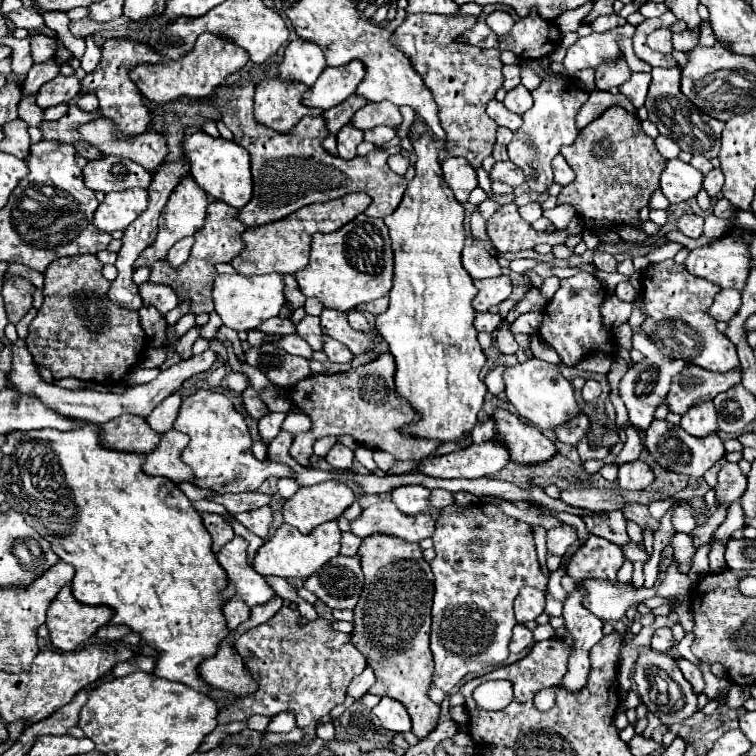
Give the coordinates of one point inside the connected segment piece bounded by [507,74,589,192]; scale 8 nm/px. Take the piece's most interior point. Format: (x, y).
(549, 124)

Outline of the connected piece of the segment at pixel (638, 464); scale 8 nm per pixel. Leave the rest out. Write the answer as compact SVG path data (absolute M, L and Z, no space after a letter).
M641 460L619 466L617 484L623 490L645 490L653 482L655 482L655 472L649 468L649 464Z

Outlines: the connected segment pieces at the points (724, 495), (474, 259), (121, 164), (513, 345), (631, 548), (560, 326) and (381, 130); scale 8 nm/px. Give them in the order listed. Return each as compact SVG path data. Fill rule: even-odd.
M727 462L725 466L721 466L719 482L715 486L715 492L717 492L719 500L723 500L727 504L731 504L735 500L741 500L745 488L747 488L747 478L739 470L739 464Z
M465 246L463 248L463 268L473 276L473 280L481 278L495 278L501 274L497 260L479 246Z
M105 156L93 162L87 162L83 168L85 186L95 192L113 192L129 190L135 186L149 188L153 176L133 160L119 156Z
M503 322L501 330L495 334L495 338L497 338L497 348L499 348L503 354L515 354L515 352L517 352L519 344L515 342L515 338L513 338L507 322Z
M629 542L627 546L623 546L623 554L625 554L631 562L637 562L637 560L639 560L639 562L643 562L643 564L649 562L649 558L651 558L645 550L641 550L639 546L635 546L633 542Z
M579 272L573 278L561 280L561 288L553 296L553 300L545 306L545 318L539 328L539 336L547 340L555 352L561 356L563 364L575 366L593 350L613 352L613 336L605 330L601 322L601 304L605 298L603 284L589 272ZM571 290L579 290L579 294L571 294Z
M377 126L373 130L365 130L363 132L363 140L365 142L371 142L375 146L381 146L381 144L389 142L391 138L395 138L395 130L389 128L389 126Z

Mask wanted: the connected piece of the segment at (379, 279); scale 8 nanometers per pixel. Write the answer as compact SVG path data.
M359 214L337 232L315 234L311 242L309 266L299 270L295 278L305 296L315 296L327 308L341 312L389 294L393 280L393 250L385 222Z

